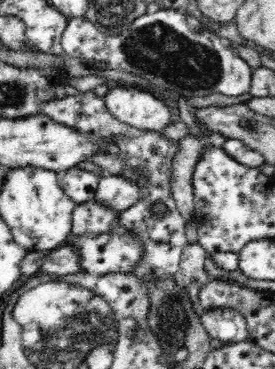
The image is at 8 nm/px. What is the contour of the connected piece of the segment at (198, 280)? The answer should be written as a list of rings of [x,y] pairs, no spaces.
[[[198,243],[187,244],[183,250],[181,261],[179,261],[179,270],[174,276],[176,281],[188,292],[199,316],[203,314],[205,309],[199,304],[197,292],[210,280],[203,270],[205,258],[207,258],[207,251],[202,246]]]

